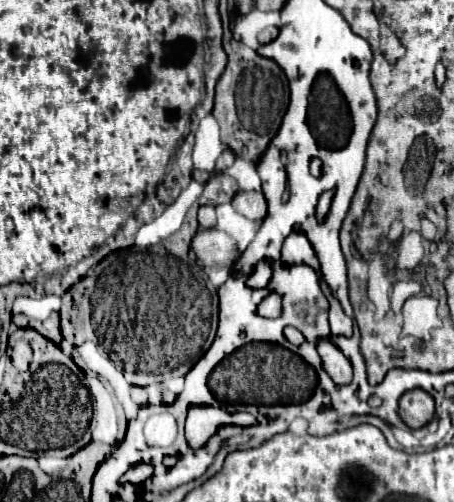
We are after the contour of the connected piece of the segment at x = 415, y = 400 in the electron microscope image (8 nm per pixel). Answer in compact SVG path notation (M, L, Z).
M411 389L399 399L399 415L411 429L419 429L433 421L435 401L423 389Z

